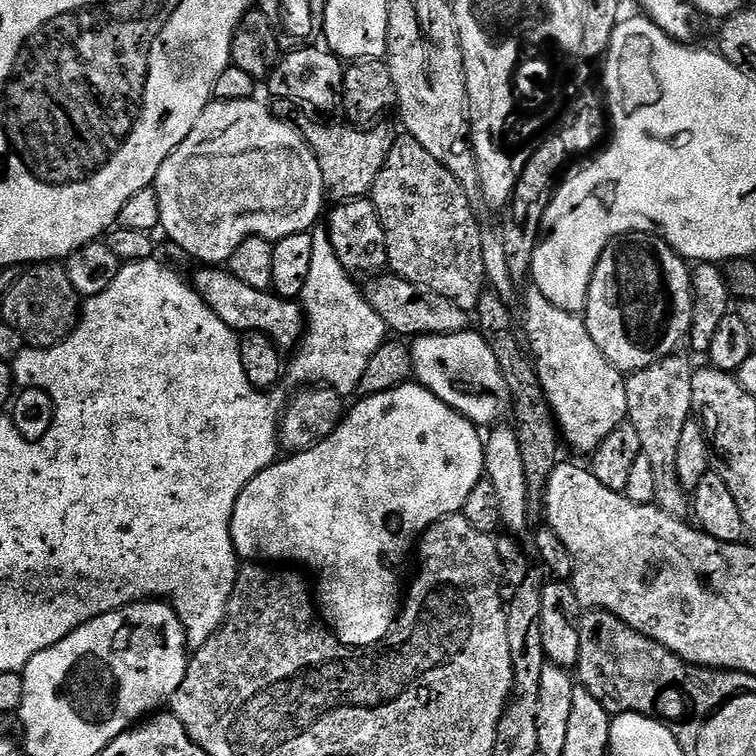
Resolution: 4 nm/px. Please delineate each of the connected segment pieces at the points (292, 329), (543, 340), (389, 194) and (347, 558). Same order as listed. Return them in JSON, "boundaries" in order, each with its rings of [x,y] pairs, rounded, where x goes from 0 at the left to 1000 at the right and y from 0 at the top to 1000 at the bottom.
{"boundaries":[[[[270,352],[257,369],[259,388],[304,431],[313,442],[344,439],[356,444],[365,454],[366,460],[380,463],[390,462],[398,454],[405,439],[405,418],[398,403],[392,397],[378,397],[374,392],[366,392],[358,385],[348,386],[325,378],[325,373],[315,373],[307,361],[291,352]]],[[[708,378],[700,380],[690,392],[690,435],[697,444],[697,459],[701,462],[702,475],[709,483],[709,495],[717,505],[717,516],[722,521],[725,534],[730,540],[730,549],[735,552],[739,570],[767,598],[782,601],[788,591],[812,570],[819,561],[831,553],[831,533],[828,532],[828,497],[815,487],[791,463],[786,447],[780,447],[780,437],[772,429],[771,417],[750,413],[728,399],[717,384]]],[[[529,180],[520,187],[516,204],[512,205],[505,225],[500,228],[489,255],[492,271],[500,278],[505,294],[513,354],[533,370],[558,378],[574,389],[585,389],[585,394],[606,399],[611,410],[620,415],[628,414],[632,399],[643,385],[635,294],[601,230],[570,208],[546,180]]],[[[541,505],[521,516],[511,516],[505,521],[472,528],[471,532],[467,540],[464,536],[456,544],[455,554],[431,581],[422,582],[417,590],[406,593],[402,598],[366,607],[365,612],[348,619],[323,644],[320,653],[315,653],[315,664],[310,669],[307,681],[307,721],[313,737],[323,743],[380,743],[398,753],[409,751],[418,761],[415,783],[421,790],[421,808],[429,824],[433,825],[434,835],[440,836],[460,857],[489,857],[513,843],[529,812],[532,803],[529,750],[538,743],[544,730],[546,734],[556,710],[570,693],[591,683],[612,679],[616,657],[622,653],[622,648],[627,648],[627,643],[632,643],[632,638],[640,630],[640,582],[636,567],[618,550],[602,545],[590,532],[581,529],[569,515],[561,513],[554,505]]]]}

